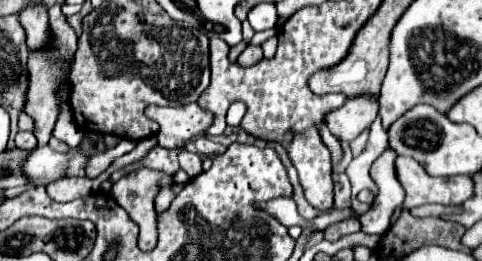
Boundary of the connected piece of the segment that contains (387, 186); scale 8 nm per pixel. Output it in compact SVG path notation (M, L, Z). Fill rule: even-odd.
M388 147L372 165L370 175L378 187L378 197L370 205L370 209L360 217L362 231L364 233L376 233L384 235L384 231L390 227L390 217L396 211L396 207L402 205L406 191L402 189L402 183L398 181L398 175L394 173L394 151Z

